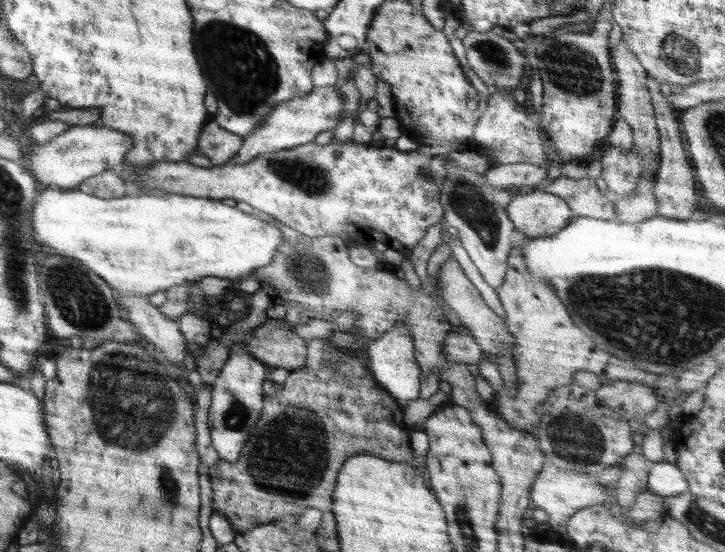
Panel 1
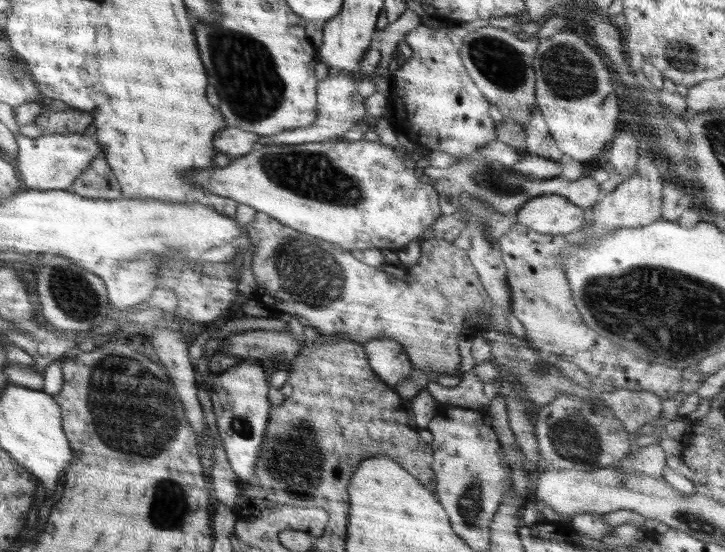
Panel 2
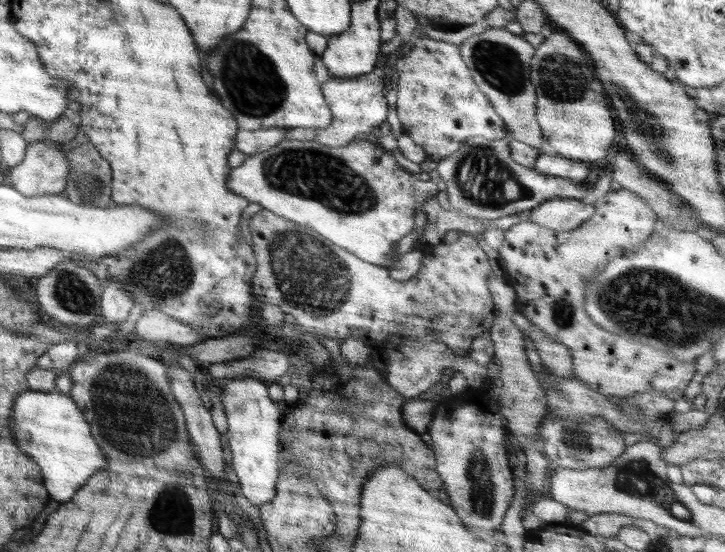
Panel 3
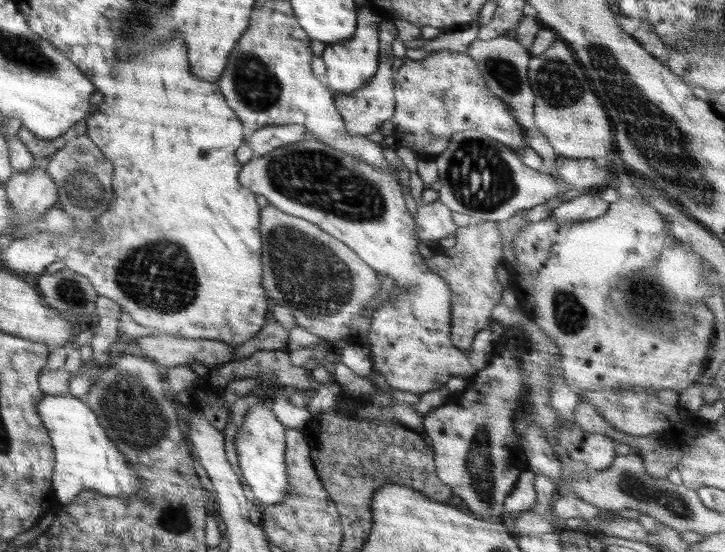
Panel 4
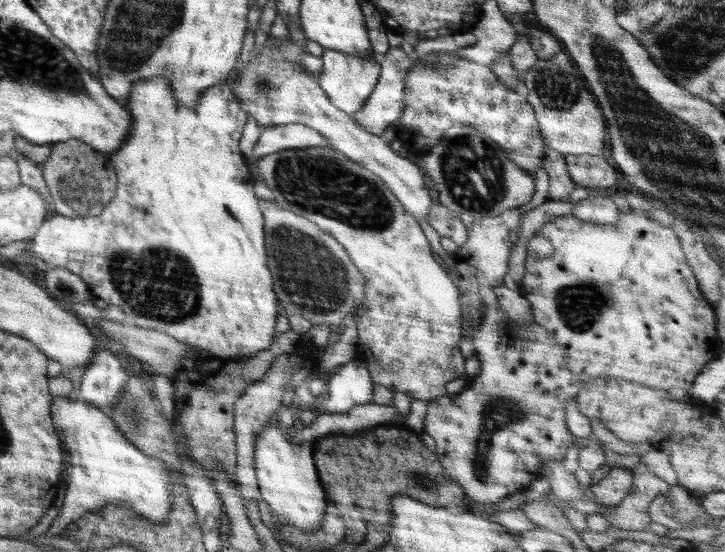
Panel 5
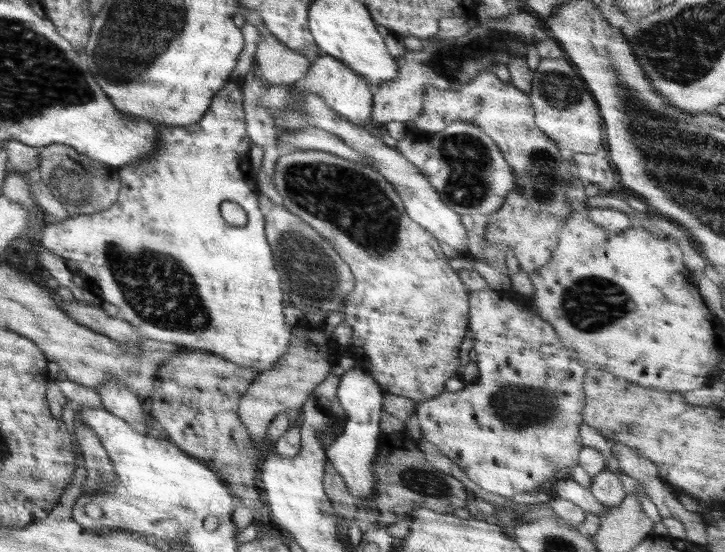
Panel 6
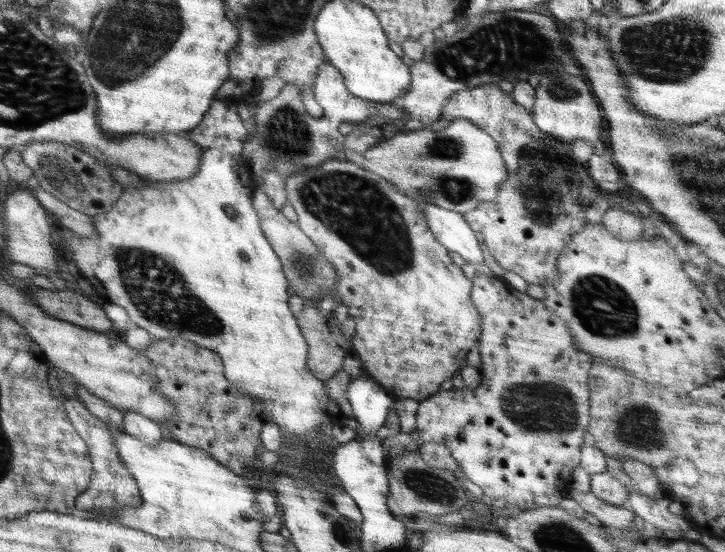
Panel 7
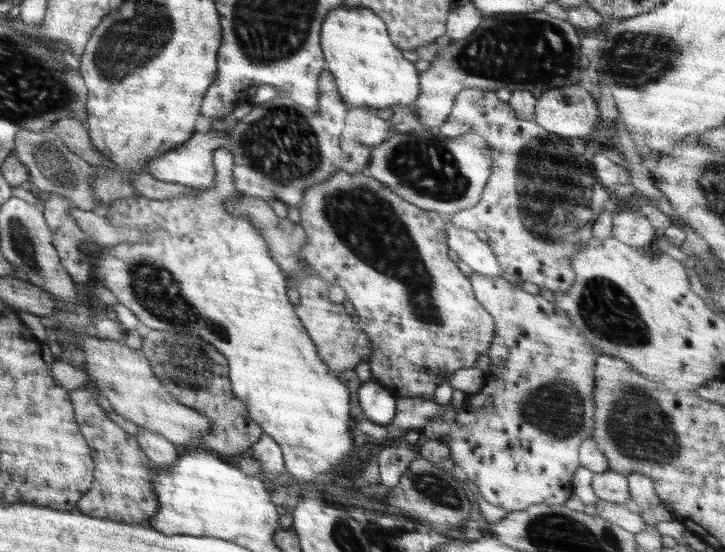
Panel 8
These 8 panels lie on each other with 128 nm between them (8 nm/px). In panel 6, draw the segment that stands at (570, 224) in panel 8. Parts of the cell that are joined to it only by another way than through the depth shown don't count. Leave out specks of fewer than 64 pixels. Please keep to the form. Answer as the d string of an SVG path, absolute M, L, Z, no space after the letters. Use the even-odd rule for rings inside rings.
M478 72L461 89L442 90L438 87L428 86L423 98L423 112L413 121L406 122L409 125L406 134L412 136L414 141L422 141L425 136L440 133L446 129L448 124L458 120L468 121L479 126L498 145L506 162L512 167L513 175L516 178L516 188L508 196L505 196L503 205L496 212L487 216L490 220L485 226L484 235L504 254L508 250L512 250L518 259L519 268L528 276L532 276L550 260L553 250L558 244L559 228L563 227L573 211L566 198L567 186L574 177L572 169L570 169L570 161L564 160L556 143L537 128L535 110L532 108L530 97L512 83L500 80L492 72Z

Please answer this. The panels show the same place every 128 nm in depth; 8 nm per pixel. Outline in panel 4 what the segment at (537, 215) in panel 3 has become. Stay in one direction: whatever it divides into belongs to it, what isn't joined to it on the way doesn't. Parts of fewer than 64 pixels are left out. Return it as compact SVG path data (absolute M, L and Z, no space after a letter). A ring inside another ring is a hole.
M582 194L554 207L549 217L559 225L582 222L602 216L609 206L610 203L604 201L598 195Z

